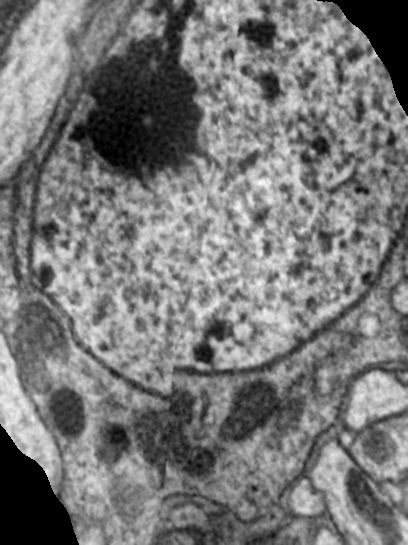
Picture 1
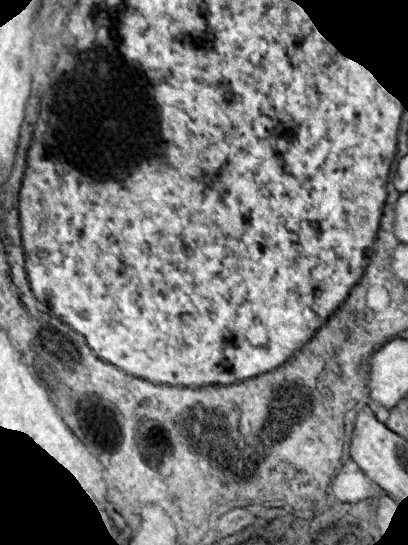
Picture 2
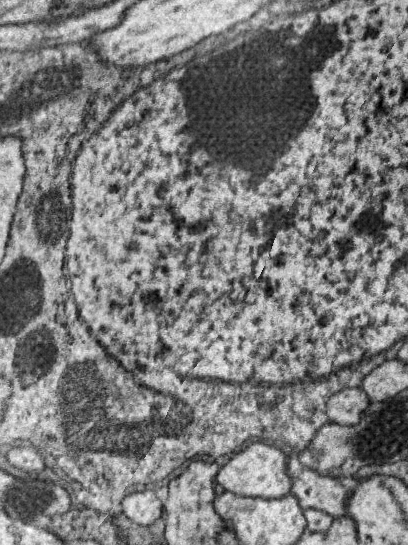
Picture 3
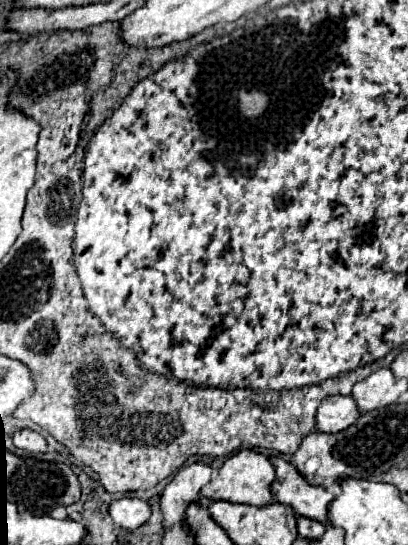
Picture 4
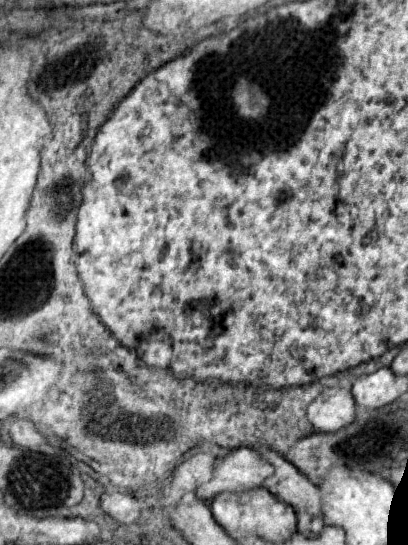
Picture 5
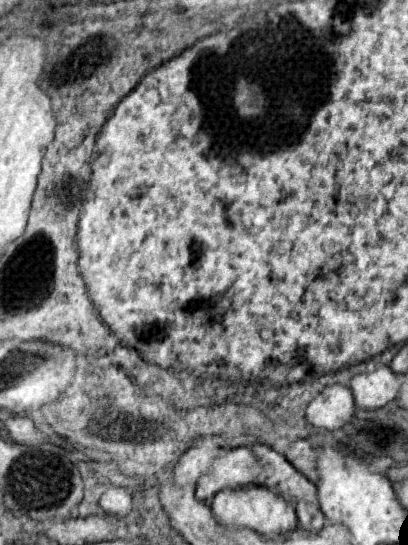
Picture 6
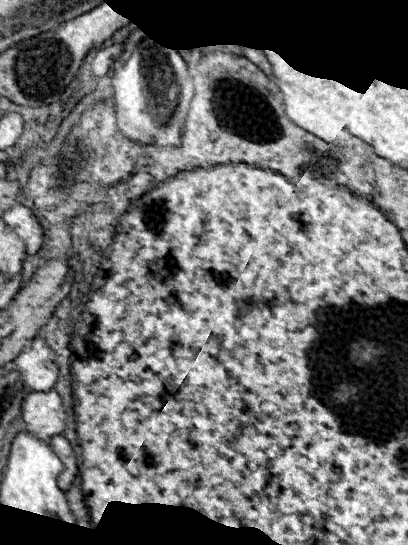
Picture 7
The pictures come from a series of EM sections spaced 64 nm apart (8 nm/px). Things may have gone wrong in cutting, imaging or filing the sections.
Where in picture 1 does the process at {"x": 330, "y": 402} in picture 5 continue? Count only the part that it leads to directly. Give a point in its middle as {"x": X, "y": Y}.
{"x": 407, "y": 296}

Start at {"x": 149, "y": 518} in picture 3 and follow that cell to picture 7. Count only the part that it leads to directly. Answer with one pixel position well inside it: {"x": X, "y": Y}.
{"x": 11, "y": 124}

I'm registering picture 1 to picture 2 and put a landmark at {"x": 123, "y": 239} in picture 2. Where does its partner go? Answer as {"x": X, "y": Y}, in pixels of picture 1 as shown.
{"x": 132, "y": 234}

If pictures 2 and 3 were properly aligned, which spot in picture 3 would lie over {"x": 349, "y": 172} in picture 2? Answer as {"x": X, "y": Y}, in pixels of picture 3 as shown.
{"x": 382, "y": 306}

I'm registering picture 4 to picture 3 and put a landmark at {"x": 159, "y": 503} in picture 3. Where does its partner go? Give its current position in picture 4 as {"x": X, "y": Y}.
{"x": 152, "y": 514}

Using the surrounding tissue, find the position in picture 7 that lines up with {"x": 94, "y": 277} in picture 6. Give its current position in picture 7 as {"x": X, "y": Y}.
{"x": 224, "y": 174}

